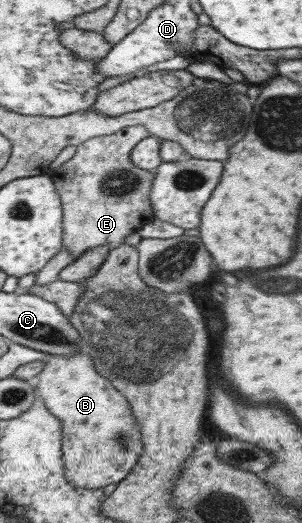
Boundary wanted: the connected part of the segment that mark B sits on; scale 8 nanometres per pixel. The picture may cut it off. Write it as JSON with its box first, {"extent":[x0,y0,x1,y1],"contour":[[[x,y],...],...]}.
{"extent":[34,352,143,490],"contour":[[[77,352],[71,357],[47,356],[43,370],[35,376],[34,385],[37,396],[42,399],[47,411],[61,423],[61,461],[65,479],[76,488],[95,490],[108,484],[117,484],[125,477],[143,448],[139,439],[139,425],[135,423],[125,397],[103,375],[95,371],[94,361],[88,352]]]}

